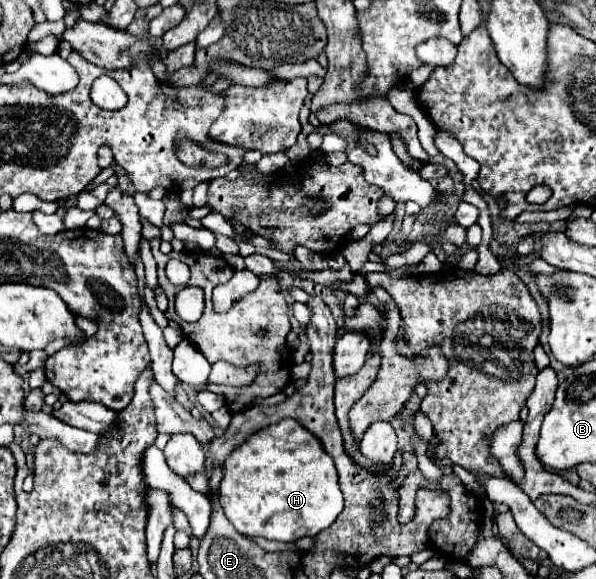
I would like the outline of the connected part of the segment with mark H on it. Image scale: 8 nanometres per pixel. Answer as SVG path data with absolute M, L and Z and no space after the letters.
M283 419L253 433L227 457L221 481L221 505L233 527L247 537L297 541L301 537L315 537L327 529L343 511L343 495L335 463L325 453L321 441L295 419Z

